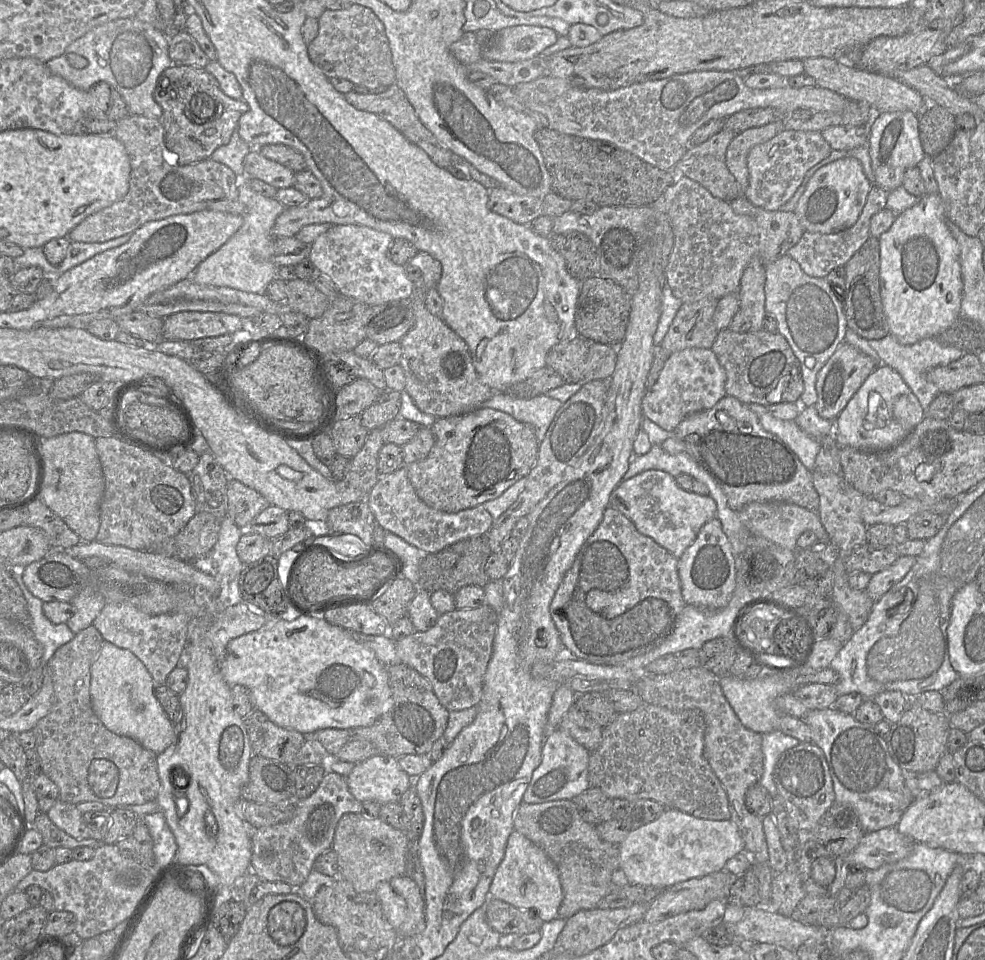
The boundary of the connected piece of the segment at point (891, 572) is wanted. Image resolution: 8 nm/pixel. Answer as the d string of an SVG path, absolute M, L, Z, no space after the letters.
M912 555L900 556L889 567L874 573L865 589L869 596L878 601L893 585L902 580L916 561Z

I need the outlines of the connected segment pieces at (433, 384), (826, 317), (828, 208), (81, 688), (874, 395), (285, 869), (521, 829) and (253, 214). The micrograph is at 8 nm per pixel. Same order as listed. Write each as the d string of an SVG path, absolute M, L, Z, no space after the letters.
M419 251L408 264L421 271L422 280L414 283L414 291L410 297L414 324L399 341L402 349L399 365L405 375L404 391L422 412L436 418L460 415L478 409L481 403L492 397L494 391L480 381L465 341L425 306L426 291L436 288L441 278L441 263L429 253Z
M784 255L765 267L765 312L776 320L777 333L789 344L793 354L800 361L804 390L799 398L806 407L814 406L817 401L816 379L818 372L834 354L839 345L845 342L846 319L839 300L831 291L825 278L808 276L790 256Z
M842 157L815 172L799 198L794 213L804 231L829 234L845 230L858 220L872 184L858 159Z
M90 625L59 647L47 663L53 682L54 698L48 714L31 730L36 741L34 750L40 758L42 773L59 788L58 800L74 805L80 802L100 802L108 806L144 804L156 799L160 787L157 755L135 740L109 731L92 709L90 670L103 641L99 631Z
M877 365L834 420L834 437L839 446L863 451L882 451L901 442L925 417L925 409L891 367Z
M334 772L326 773L315 792L309 797L297 801L290 820L273 826L253 829L250 872L256 874L261 881L285 882L299 888L313 870L318 856L332 848L336 827L341 817L345 814L360 813L361 809L362 803L349 791L346 777Z
M555 800L539 804L522 802L514 814L514 830L541 848L556 864L564 894L559 918L566 920L579 911L597 908L601 900L615 889L612 874L620 867L619 847L599 837L596 826L583 820L573 800Z
M245 174L238 176L239 200L245 207L240 229L216 252L202 261L191 278L200 285L229 287L249 293L264 293L266 286L277 277L278 266L273 262L272 230L277 217L287 208L275 198L267 198L252 189Z

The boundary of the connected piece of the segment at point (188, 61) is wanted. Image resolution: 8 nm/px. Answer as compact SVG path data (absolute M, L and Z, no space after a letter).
M186 31L170 36L168 54L172 65L177 66L204 68L210 62L199 44Z

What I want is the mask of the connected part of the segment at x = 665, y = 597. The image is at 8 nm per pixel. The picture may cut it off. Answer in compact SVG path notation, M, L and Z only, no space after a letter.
M607 507L596 530L581 546L571 568L565 573L550 603L550 615L559 632L564 646L581 660L591 664L621 666L626 660L645 654L662 644L673 632L679 614L686 606L681 593L681 583L677 570L678 560L653 539L641 534L625 515L617 509Z

